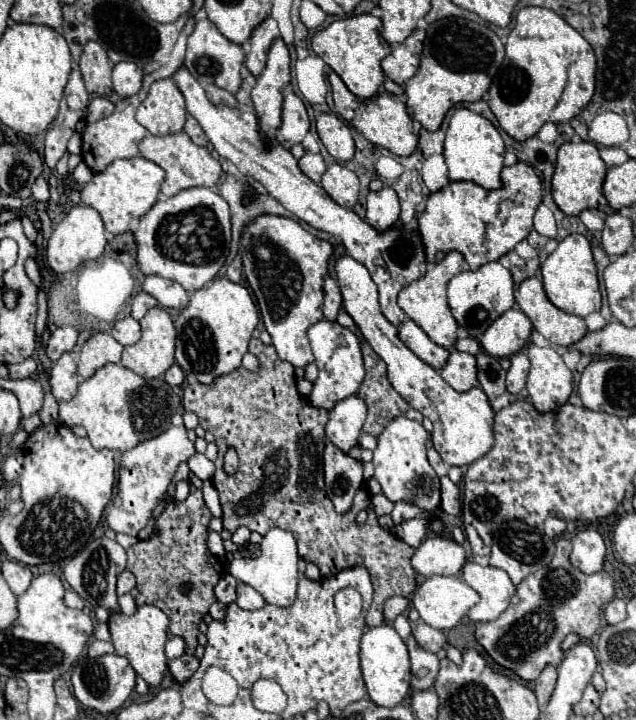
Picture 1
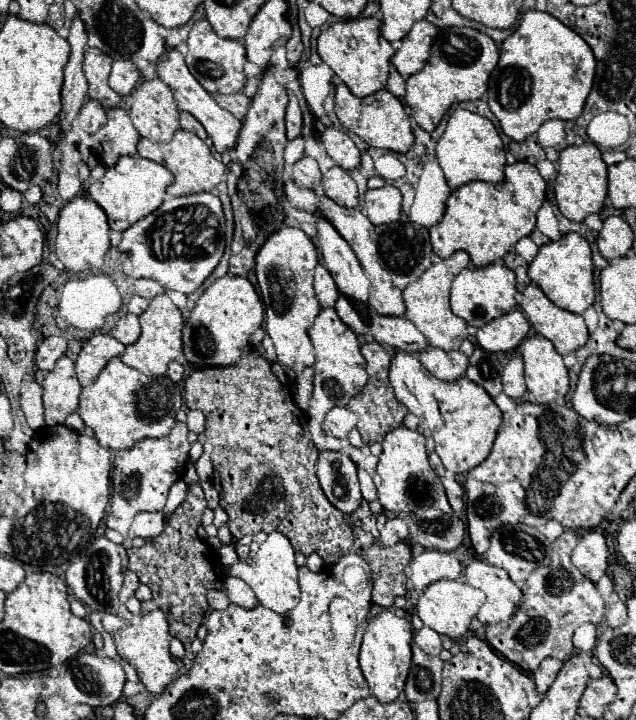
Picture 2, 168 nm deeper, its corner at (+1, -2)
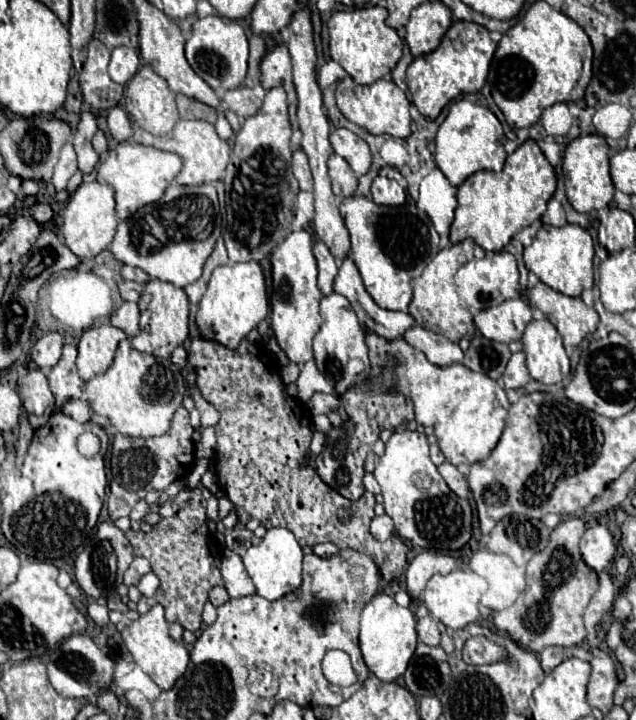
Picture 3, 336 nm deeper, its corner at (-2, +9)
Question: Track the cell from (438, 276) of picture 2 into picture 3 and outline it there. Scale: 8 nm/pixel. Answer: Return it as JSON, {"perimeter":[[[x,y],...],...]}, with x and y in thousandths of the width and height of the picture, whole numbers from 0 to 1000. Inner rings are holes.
{"perimeter":[[[730,332],[723,338],[714,338],[701,346],[695,346],[667,374],[667,379],[654,388],[648,388],[648,421],[645,421],[645,438],[654,443],[657,451],[664,451],[673,460],[692,463],[704,468],[708,474],[720,476],[726,468],[742,468],[748,463],[748,454],[742,449],[739,429],[723,418],[714,396],[717,376],[745,358],[745,344],[750,339],[742,332]]]}

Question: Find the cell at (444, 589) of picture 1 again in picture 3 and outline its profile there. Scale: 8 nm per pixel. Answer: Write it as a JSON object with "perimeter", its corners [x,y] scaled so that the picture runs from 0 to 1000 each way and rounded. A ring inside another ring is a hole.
{"perimeter":[[[714,790],[714,793],[708,793],[704,799],[682,799],[682,801],[676,801],[676,807],[673,807],[673,813],[670,813],[660,835],[670,840],[670,846],[676,849],[676,854],[679,854],[682,860],[695,863],[704,874],[720,876],[720,874],[726,874],[726,871],[733,871],[736,865],[745,865],[745,863],[755,857],[755,849],[752,849],[752,843],[755,843],[755,829],[761,832],[758,824],[764,826],[764,821],[767,821],[767,807],[764,807],[764,801],[755,801],[755,799],[748,799],[745,793]]]}

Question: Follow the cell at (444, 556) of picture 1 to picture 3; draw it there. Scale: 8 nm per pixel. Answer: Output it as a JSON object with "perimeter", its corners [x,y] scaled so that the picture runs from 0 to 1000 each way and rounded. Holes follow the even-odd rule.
{"perimeter":[[[667,763],[664,768],[657,768],[648,782],[638,790],[638,813],[642,813],[642,824],[648,832],[657,832],[664,818],[670,815],[670,807],[682,799],[682,796],[708,796],[717,788],[717,779],[711,771],[701,768],[686,768],[686,765],[673,765]]]}

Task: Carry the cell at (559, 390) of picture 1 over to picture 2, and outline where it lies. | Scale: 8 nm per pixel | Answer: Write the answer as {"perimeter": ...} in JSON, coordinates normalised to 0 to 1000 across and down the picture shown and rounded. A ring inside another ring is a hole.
{"perimeter":[[[832,467],[822,472],[816,486],[819,486],[819,497],[825,503],[829,539],[844,553],[847,561],[866,561],[895,544],[895,519],[892,519],[892,511],[885,506],[885,497],[860,469]]]}

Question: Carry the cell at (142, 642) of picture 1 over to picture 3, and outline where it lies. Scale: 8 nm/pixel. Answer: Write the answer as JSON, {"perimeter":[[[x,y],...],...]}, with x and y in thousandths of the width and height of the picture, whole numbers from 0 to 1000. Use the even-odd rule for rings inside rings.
{"perimeter":[[[242,840],[230,854],[217,857],[204,868],[198,868],[189,876],[189,885],[198,896],[198,901],[204,904],[204,910],[211,913],[211,918],[220,924],[220,929],[230,938],[236,938],[239,946],[252,957],[258,957],[258,960],[270,957],[277,943],[289,938],[289,932],[296,926],[296,918],[299,918],[299,910],[296,910],[296,901],[286,890],[274,890],[264,882],[264,863],[258,860],[258,843],[255,840]]]}

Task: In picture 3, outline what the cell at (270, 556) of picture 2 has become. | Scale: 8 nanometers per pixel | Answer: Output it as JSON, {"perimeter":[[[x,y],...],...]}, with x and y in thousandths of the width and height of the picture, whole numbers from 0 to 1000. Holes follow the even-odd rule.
{"perimeter":[[[450,732],[421,735],[418,743],[387,765],[381,779],[384,779],[390,799],[396,801],[399,813],[403,813],[403,824],[421,835],[434,835],[434,832],[459,824],[475,810],[475,763],[472,763],[462,740],[453,738]]]}

